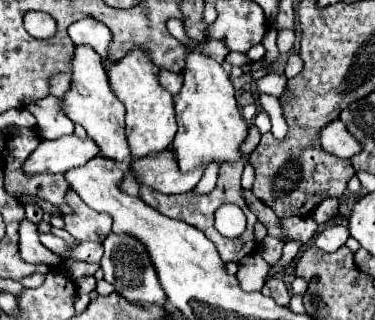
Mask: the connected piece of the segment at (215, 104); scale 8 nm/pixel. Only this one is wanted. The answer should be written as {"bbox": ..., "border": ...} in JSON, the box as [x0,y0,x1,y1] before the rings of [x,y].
{"bbox":[170,49,250,173],"border":[[[192,49],[188,51],[190,55],[186,57],[186,67],[182,73],[184,87],[176,99],[178,133],[170,149],[182,173],[194,171],[198,167],[208,167],[214,161],[222,165],[244,159],[246,155],[240,151],[240,147],[246,141],[250,129],[236,105],[234,87],[224,69],[214,59],[198,55]]]}

